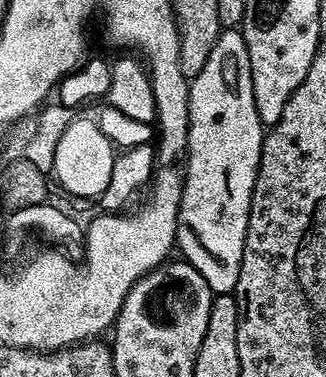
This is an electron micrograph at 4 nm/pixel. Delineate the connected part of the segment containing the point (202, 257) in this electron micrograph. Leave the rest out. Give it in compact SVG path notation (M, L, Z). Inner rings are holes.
M240 29L221 30L202 73L188 84L188 150L186 170L178 194L175 246L181 251L183 262L198 269L206 277L206 285L216 295L235 292L238 273L242 265L242 253L248 228L250 201L254 193L254 181L260 164L260 150L264 144L266 128L258 117L254 105L254 85L250 73L250 53L246 49L244 32Z

